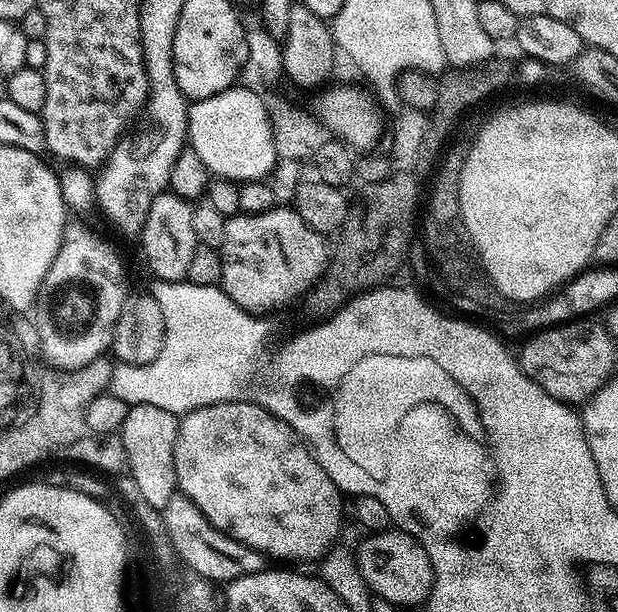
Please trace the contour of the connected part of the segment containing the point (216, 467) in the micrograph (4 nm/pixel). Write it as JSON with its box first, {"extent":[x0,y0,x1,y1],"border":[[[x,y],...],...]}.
{"extent":[174,402,346,560],"border":[[[219,402],[218,404],[203,406],[183,415],[179,419],[176,439],[174,440],[174,472],[176,473],[179,493],[187,496],[202,512],[202,516],[206,516],[206,520],[210,520],[210,524],[214,524],[214,528],[218,528],[223,534],[230,535],[234,540],[238,540],[250,548],[259,550],[269,559],[315,558],[315,560],[320,560],[333,546],[337,545],[339,538],[336,537],[340,534],[340,521],[343,520],[344,514],[346,518],[346,502],[339,488],[334,484],[334,480],[330,480],[330,476],[326,476],[326,472],[322,472],[322,464],[318,464],[318,460],[312,455],[311,449],[300,435],[294,433],[290,424],[278,420],[278,416],[266,412],[266,408],[262,408],[258,404]]]}

